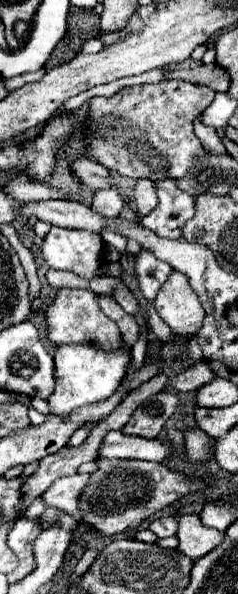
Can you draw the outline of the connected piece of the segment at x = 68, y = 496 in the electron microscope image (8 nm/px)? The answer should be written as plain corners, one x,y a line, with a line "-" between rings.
72,475
72,477
60,477
50,485
50,489
42,495
48,507
56,507
64,513
70,513
76,521
82,519
82,511
78,509
78,497
82,495
82,489
88,485
90,475

